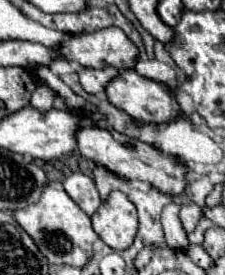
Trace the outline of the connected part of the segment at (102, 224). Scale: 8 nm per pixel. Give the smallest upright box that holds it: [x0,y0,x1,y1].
[92,192,138,250]

